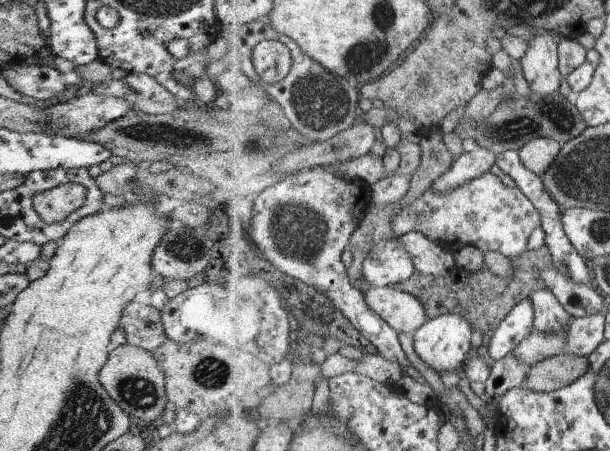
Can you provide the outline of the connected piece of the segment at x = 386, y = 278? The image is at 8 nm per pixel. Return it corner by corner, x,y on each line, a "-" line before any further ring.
395,237
377,243
365,255
362,273
370,286
383,287
408,280
415,269
413,257

